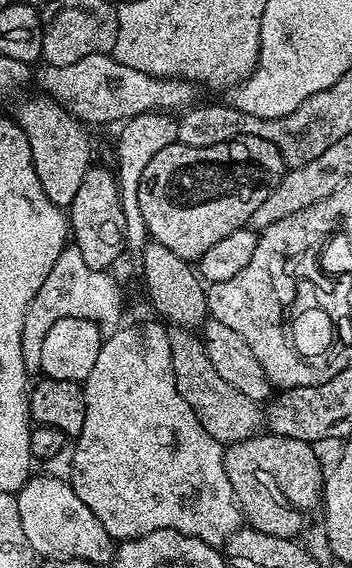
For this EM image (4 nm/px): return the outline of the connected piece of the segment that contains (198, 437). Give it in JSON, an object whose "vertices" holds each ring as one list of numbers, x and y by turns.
{"vertices":[[159,321,156,322,136,322,133,326,121,325,120,329,101,341,98,360,94,360,94,368,90,368,90,376,82,383,86,400,86,421,82,424,82,432,74,440,73,446,76,447,71,447,70,450,72,455,70,483,78,499,82,500,95,516,98,516,99,523,106,528,106,532,114,540,141,538,159,530,177,530,183,534,189,534,191,538,197,538,206,544,220,548,223,547,224,541,242,526,240,506,236,503,234,488,230,488,230,480,226,476,224,467,225,447,218,440,214,440,214,436,210,436,210,432,206,432,202,424,198,424,198,416,194,416,190,404,182,400,178,392,178,384,174,380,174,363,170,361,168,330]]}

